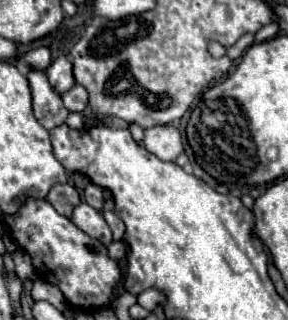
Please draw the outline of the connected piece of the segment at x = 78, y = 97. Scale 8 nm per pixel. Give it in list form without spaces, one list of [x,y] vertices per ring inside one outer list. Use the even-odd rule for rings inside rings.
[[[75,85],[67,93],[63,93],[61,99],[63,99],[65,107],[69,111],[75,111],[75,113],[83,113],[85,107],[87,107],[87,91],[81,85]]]

